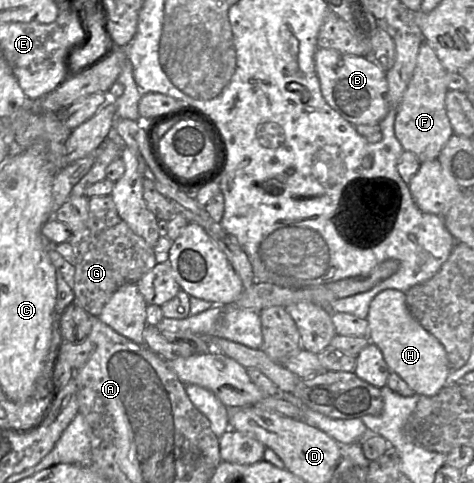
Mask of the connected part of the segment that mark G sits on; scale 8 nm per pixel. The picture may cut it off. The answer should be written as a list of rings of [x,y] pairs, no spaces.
[[[110,195],[93,196],[89,198],[88,219],[80,231],[72,233],[69,242],[73,247],[76,265],[74,275],[75,302],[90,316],[98,317],[111,296],[123,285],[137,283],[140,278],[150,271],[156,264],[154,247],[137,234],[123,221]]]

